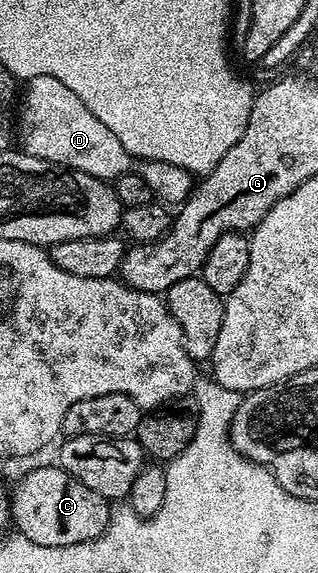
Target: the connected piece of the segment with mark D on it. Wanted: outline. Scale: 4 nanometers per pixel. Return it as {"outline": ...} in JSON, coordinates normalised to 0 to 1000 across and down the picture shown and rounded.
{"outline":[[[119,133],[82,141],[75,154],[85,155],[75,161],[69,155],[66,180],[53,188],[53,244],[57,250],[60,244],[72,250],[63,251],[69,264],[88,265],[104,276],[129,276],[176,293],[264,300],[340,318],[415,298],[418,274],[393,262],[393,255],[381,255],[368,234],[355,234],[355,227],[343,227],[343,220],[330,220],[330,213],[318,213],[318,206],[305,206],[305,199],[292,199],[292,192],[280,192],[267,178],[255,178],[255,171],[242,171],[242,164],[230,164],[230,157],[204,150],[204,143],[179,143],[179,136],[164,133]]]}

